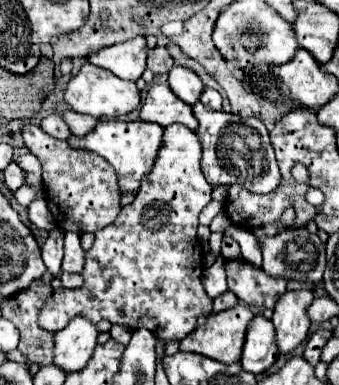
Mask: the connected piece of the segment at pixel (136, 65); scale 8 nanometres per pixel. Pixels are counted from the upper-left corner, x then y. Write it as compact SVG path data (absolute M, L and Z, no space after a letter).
M136 37L132 41L124 41L124 43L106 47L104 51L90 55L88 61L94 65L100 65L104 69L110 69L120 79L138 81L146 69L146 55L148 55L146 39Z

